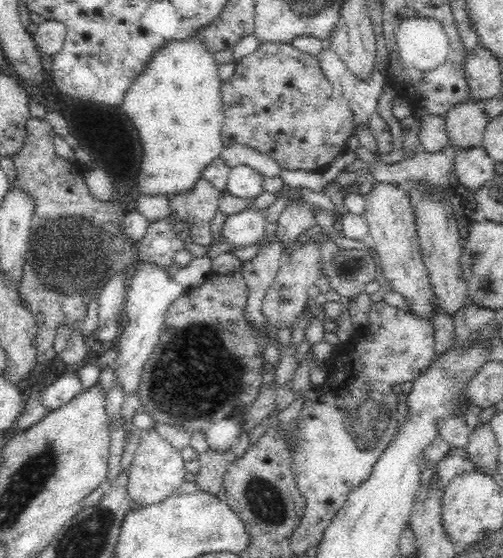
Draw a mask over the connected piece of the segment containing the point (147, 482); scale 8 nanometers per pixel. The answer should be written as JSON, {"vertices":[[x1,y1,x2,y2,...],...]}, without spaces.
{"vertices":[[153,427,139,430,139,432,140,445,128,468,128,494,135,505,143,508,158,504,177,494,186,481,186,473,189,471,186,470,181,450,172,447,162,439]]}

